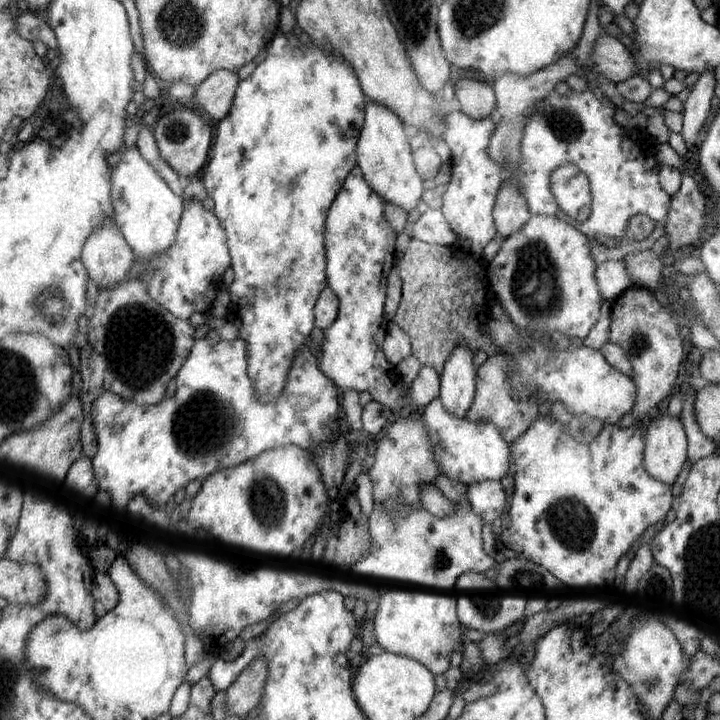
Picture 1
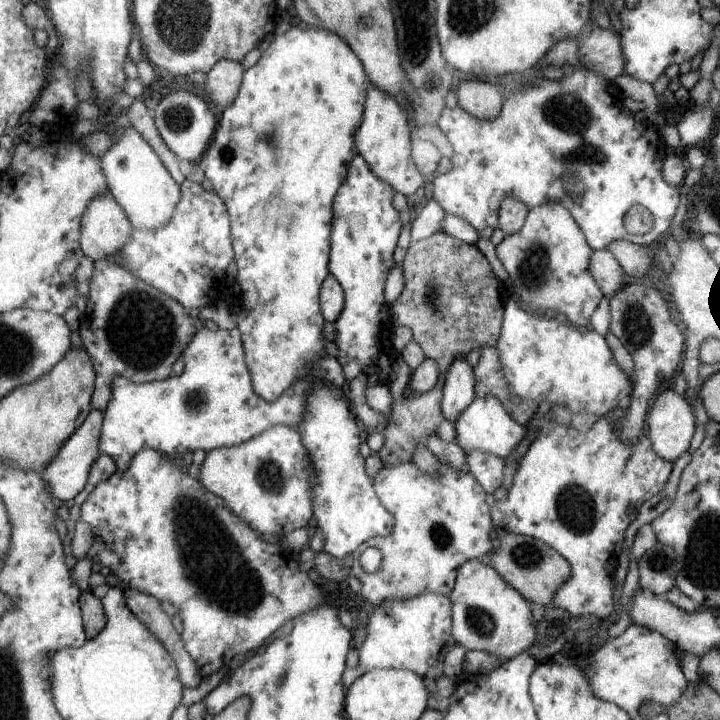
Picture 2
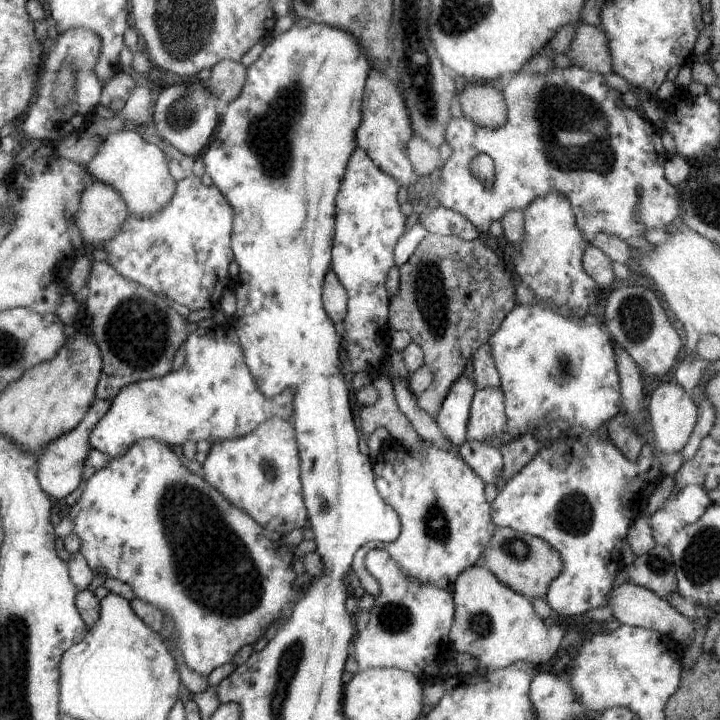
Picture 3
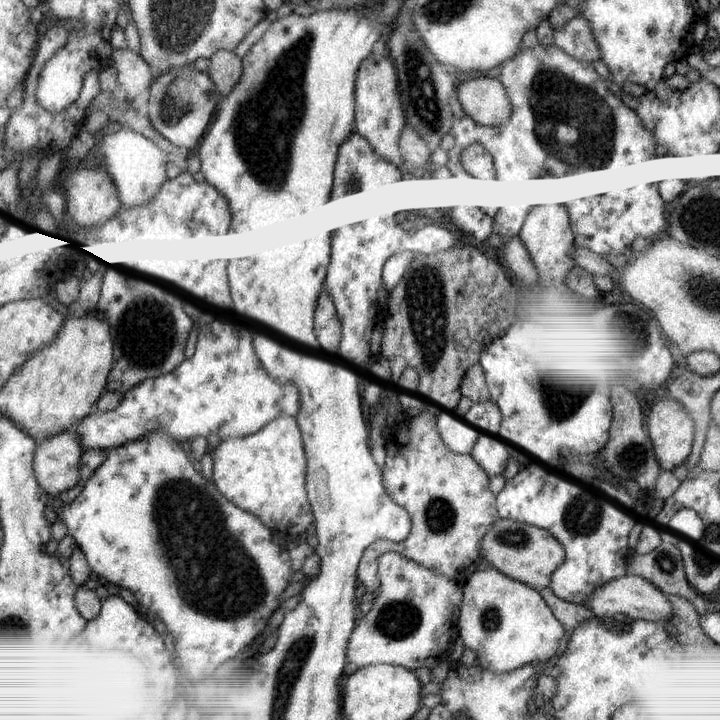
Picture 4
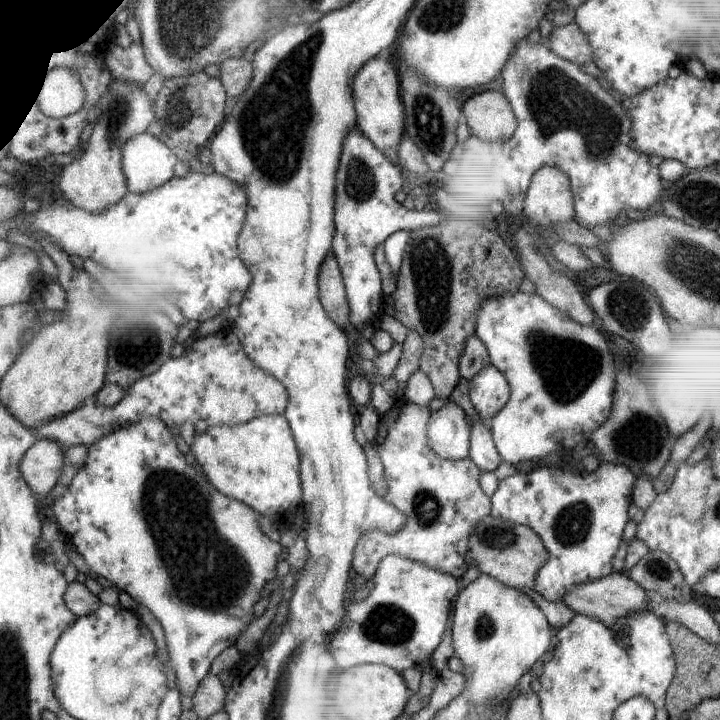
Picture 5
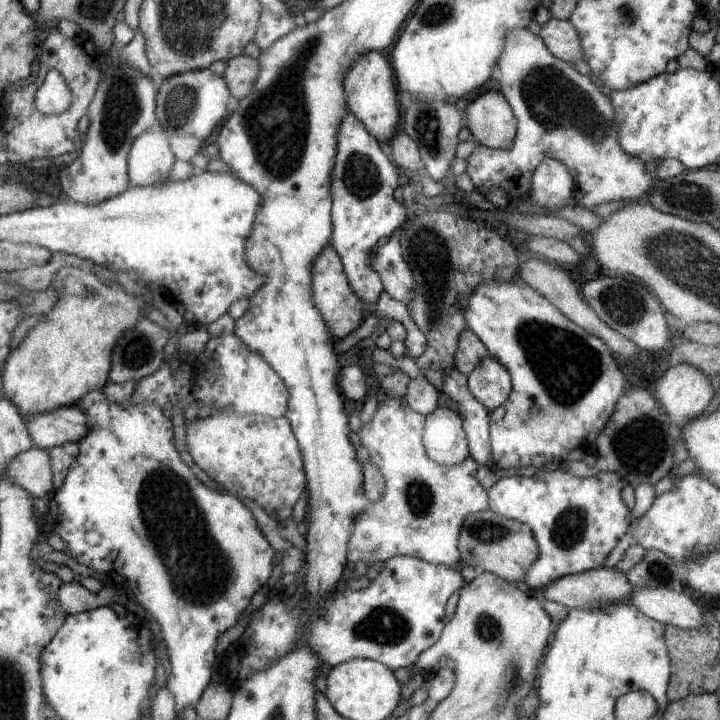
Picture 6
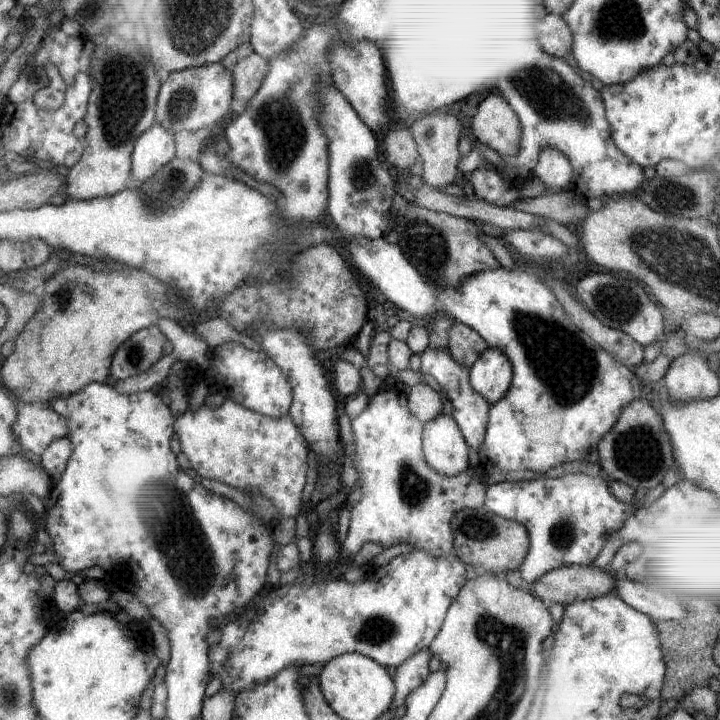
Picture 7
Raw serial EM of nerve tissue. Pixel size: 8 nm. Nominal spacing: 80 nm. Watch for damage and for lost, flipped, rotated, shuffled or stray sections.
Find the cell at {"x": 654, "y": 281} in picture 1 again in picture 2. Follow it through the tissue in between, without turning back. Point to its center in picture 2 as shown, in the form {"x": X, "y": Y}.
{"x": 634, "y": 260}

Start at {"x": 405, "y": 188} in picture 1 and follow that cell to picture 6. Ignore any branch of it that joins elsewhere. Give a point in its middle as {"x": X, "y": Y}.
{"x": 370, "y": 89}

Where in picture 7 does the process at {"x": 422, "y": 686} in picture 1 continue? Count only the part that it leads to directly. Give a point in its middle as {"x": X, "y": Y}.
{"x": 358, "y": 689}

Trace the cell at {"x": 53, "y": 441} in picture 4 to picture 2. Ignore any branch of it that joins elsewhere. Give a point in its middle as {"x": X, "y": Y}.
{"x": 67, "y": 476}

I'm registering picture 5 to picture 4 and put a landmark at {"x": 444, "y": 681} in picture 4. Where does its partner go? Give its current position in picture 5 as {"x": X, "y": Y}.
{"x": 438, "y": 687}

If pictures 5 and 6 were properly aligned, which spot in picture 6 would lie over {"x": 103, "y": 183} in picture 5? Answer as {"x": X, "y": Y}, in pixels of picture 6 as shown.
{"x": 103, "y": 183}

